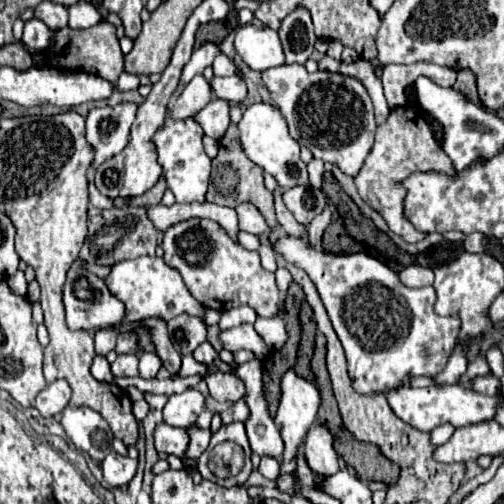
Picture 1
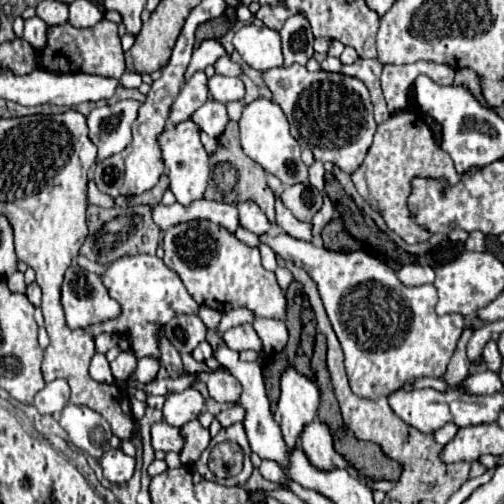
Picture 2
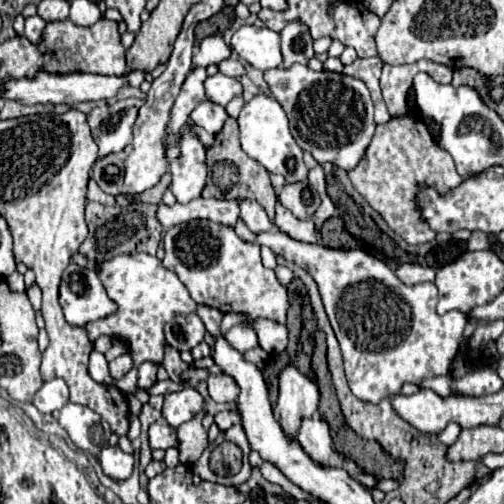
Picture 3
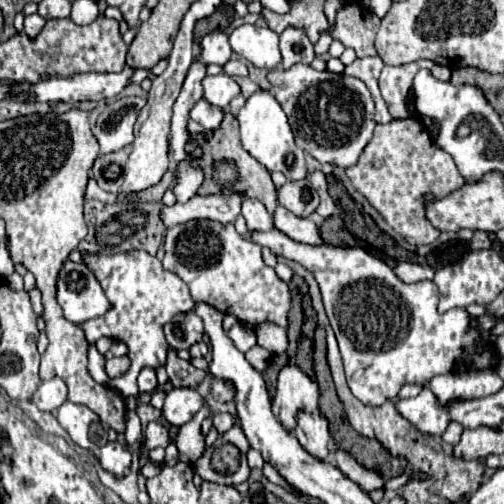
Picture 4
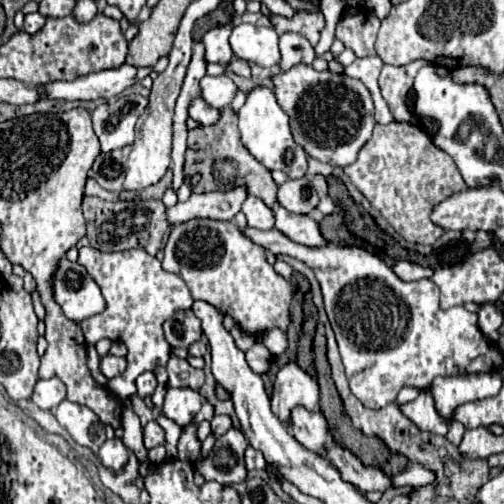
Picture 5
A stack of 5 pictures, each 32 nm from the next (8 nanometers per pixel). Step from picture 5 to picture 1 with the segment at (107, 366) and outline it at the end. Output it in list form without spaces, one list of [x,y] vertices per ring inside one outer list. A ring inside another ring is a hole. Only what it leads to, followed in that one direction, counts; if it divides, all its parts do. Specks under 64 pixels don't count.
[[[122,354],[122,356],[118,356],[116,362],[112,364],[112,374],[116,378],[138,376],[138,356],[134,356],[134,354]]]

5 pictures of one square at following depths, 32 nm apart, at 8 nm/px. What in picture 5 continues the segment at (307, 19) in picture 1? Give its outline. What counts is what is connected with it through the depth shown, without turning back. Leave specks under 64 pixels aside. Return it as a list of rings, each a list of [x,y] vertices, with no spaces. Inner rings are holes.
[[[284,32],[280,36],[280,52],[282,52],[282,70],[290,70],[294,64],[312,64],[316,54],[312,44],[298,32]]]

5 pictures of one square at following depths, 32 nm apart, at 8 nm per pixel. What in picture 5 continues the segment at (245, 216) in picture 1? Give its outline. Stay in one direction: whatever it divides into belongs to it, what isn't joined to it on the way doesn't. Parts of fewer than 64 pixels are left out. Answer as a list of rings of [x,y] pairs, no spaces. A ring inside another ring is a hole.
[[[248,196],[246,202],[242,204],[242,212],[246,214],[250,228],[258,228],[258,230],[272,230],[274,228],[274,212],[262,200]]]

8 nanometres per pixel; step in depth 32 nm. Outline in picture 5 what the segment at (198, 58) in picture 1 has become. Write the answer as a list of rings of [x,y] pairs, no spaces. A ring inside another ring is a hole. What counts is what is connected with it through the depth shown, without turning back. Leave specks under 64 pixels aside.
[[[226,24],[226,26],[218,26],[218,28],[212,28],[210,32],[204,34],[202,42],[206,46],[206,62],[216,62],[216,64],[222,64],[226,66],[232,58],[232,48],[228,44],[228,36],[230,36],[230,30],[232,30],[232,24]]]

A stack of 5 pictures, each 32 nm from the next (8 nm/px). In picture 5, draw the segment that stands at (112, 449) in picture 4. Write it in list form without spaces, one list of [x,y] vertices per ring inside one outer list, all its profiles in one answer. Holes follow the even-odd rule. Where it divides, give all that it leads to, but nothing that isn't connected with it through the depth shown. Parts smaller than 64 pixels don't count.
[[[120,438],[106,440],[106,442],[102,444],[100,452],[98,452],[100,462],[102,462],[108,470],[114,470],[114,472],[122,472],[122,466],[126,466],[128,456],[130,456],[130,450],[122,444]]]

